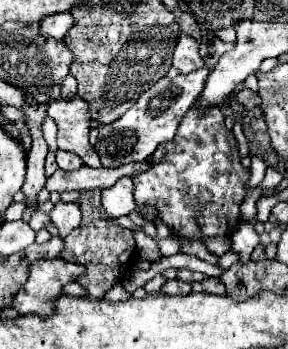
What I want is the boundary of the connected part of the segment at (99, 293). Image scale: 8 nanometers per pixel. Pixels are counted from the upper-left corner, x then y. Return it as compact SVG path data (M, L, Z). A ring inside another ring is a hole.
M100 188L80 192L78 204L82 210L82 224L80 224L80 228L76 228L76 232L72 232L64 238L64 250L60 254L64 260L70 260L70 262L86 268L84 276L80 276L80 280L76 280L76 282L88 292L90 298L104 298L104 294L116 282L120 282L128 274L130 266L136 262L134 232L122 228L112 218L104 218L104 210L100 204L100 192L102 192Z

